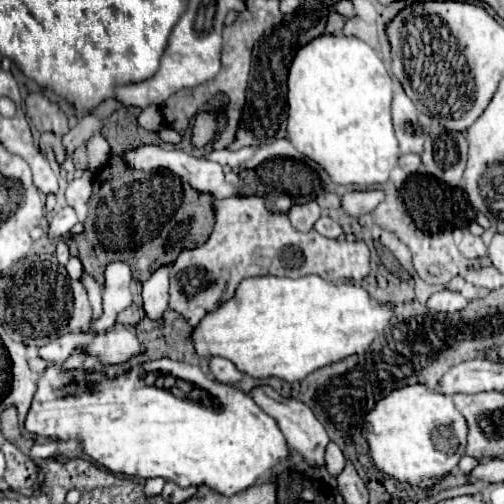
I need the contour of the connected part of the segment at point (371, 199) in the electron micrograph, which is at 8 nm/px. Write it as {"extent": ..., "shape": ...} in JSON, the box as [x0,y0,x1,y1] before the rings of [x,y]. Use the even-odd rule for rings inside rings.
{"extent":[341,190,383,216],"shape":[[[367,190],[367,192],[349,192],[341,198],[341,208],[349,216],[363,216],[375,210],[375,206],[383,200],[383,192]]]}

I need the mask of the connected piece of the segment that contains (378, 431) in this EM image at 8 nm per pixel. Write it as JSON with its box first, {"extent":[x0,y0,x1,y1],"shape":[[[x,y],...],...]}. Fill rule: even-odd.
{"extent":[365,384,467,488],"shape":[[[415,384],[377,402],[377,408],[365,418],[365,438],[381,472],[411,486],[431,488],[451,474],[465,454],[467,420],[455,408],[451,396]]]}

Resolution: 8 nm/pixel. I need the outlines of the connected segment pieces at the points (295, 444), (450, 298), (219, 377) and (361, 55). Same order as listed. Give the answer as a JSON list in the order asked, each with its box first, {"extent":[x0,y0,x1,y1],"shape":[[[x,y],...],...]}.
[{"extent":[251,386,329,466],"shape":[[[257,386],[251,390],[251,396],[259,408],[263,408],[269,416],[273,416],[277,420],[281,432],[289,440],[289,446],[293,450],[297,450],[309,466],[325,466],[325,448],[329,444],[329,436],[327,436],[325,428],[321,428],[321,422],[313,416],[313,412],[309,412],[309,408],[305,408],[305,404],[301,404],[299,400],[293,400],[293,398],[283,398],[271,386]]]},{"extent":[427,292,465,312],"shape":[[[439,292],[435,296],[429,298],[427,306],[431,310],[443,310],[443,312],[455,312],[455,310],[461,310],[465,306],[465,298],[461,298],[461,294],[457,292]]]},{"extent":[209,358,243,384],"shape":[[[211,358],[209,366],[211,366],[211,374],[215,376],[217,382],[235,384],[235,382],[239,382],[243,378],[243,372],[239,372],[237,366],[227,358]]]},{"extent":[279,36,399,186],"shape":[[[319,36],[311,40],[293,58],[287,88],[289,124],[287,136],[279,140],[289,140],[295,150],[317,162],[335,184],[371,186],[389,180],[389,174],[399,160],[399,146],[391,124],[393,80],[383,60],[369,44],[347,36]]]}]

